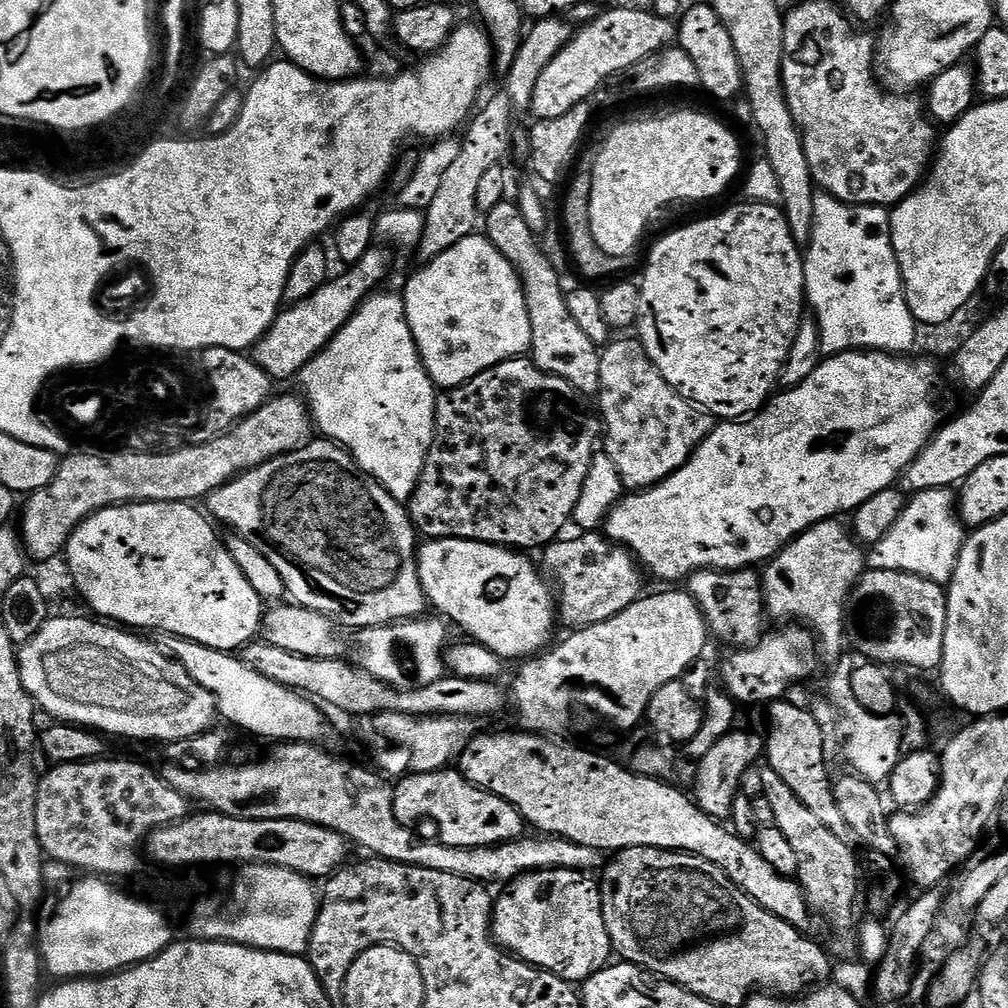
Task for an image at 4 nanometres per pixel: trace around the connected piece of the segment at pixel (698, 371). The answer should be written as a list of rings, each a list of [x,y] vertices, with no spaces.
[[[741,202],[717,216],[708,216],[705,220],[696,220],[685,228],[676,228],[669,236],[664,236],[652,248],[648,256],[648,269],[644,272],[644,280],[640,286],[640,319],[638,321],[638,339],[641,346],[650,354],[654,366],[666,378],[666,382],[677,394],[690,404],[703,408],[712,417],[724,422],[736,422],[760,411],[768,403],[780,379],[780,371],[784,369],[784,361],[788,359],[788,351],[798,334],[801,316],[806,312],[804,294],[804,258],[802,250],[794,242],[790,234],[790,226],[784,217],[783,208],[775,204]]]

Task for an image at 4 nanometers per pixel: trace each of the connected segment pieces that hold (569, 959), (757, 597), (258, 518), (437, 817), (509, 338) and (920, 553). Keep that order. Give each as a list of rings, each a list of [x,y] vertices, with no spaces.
[[[551,868],[550,870],[542,870],[541,872],[526,872],[523,876],[512,881],[501,892],[504,893],[501,896],[497,895],[494,900],[491,930],[493,940],[505,952],[515,956],[518,960],[524,960],[527,964],[531,964],[533,968],[543,968],[545,972],[553,972],[555,976],[560,976],[569,982],[589,980],[595,972],[601,972],[601,970],[608,967],[614,953],[612,943],[610,942],[610,934],[606,930],[606,922],[604,921],[604,907],[600,901],[600,889],[595,879],[592,881],[592,878],[589,878],[583,872],[575,872],[574,870],[566,870],[565,868]]]
[[[755,567],[741,568],[739,572],[717,572],[703,568],[687,577],[686,590],[694,598],[694,602],[698,602],[709,633],[715,639],[717,636],[722,643],[729,644],[729,649],[732,650],[756,647],[766,631],[766,609],[762,576]]]
[[[309,439],[298,450],[227,480],[206,497],[207,504],[207,515],[213,521],[221,520],[232,528],[228,530],[250,542],[282,574],[285,593],[299,607],[322,614],[341,629],[377,628],[425,615],[426,597],[418,574],[418,533],[407,507],[361,472],[351,454],[331,440]]]
[[[459,771],[413,772],[397,784],[400,785],[392,788],[392,805],[398,822],[405,826],[416,826],[419,820],[433,820],[440,827],[439,843],[449,844],[455,848],[491,848],[494,844],[519,840],[525,835],[525,818],[515,806],[498,798],[493,792],[483,792],[482,789],[474,787]]]
[[[473,234],[462,238],[462,242],[458,242],[454,246],[450,246],[450,250],[446,250],[446,254],[438,254],[438,258],[427,261],[423,265],[417,276],[412,276],[408,280],[408,285],[402,289],[404,297],[404,313],[408,319],[410,330],[414,334],[414,342],[418,354],[422,358],[422,366],[426,370],[426,374],[436,385],[437,389],[447,390],[457,388],[466,382],[470,382],[478,374],[482,374],[486,370],[490,370],[494,366],[498,366],[507,360],[515,360],[523,357],[532,346],[532,331],[530,330],[530,314],[527,312],[527,302],[524,297],[524,286],[520,280],[520,275],[516,271],[516,267],[512,265],[503,255],[495,248],[484,234]]]
[[[953,489],[917,492],[905,503],[898,522],[890,526],[886,538],[867,549],[866,564],[869,569],[909,572],[946,586],[958,566],[965,539],[966,529],[960,522],[958,496]]]

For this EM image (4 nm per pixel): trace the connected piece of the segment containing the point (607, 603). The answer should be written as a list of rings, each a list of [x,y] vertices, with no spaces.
[[[599,531],[576,534],[573,540],[567,540],[567,538],[554,540],[543,549],[542,556],[544,556],[543,575],[550,578],[558,593],[559,623],[565,624],[568,630],[588,628],[591,624],[614,618],[614,614],[622,614],[622,610],[626,610],[634,601],[640,599],[645,591],[644,580],[640,577],[641,565],[637,563],[632,553],[623,544],[614,543]]]

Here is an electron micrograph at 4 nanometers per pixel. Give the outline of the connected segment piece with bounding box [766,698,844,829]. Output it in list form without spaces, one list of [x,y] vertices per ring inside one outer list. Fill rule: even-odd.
[[[781,698],[771,701],[768,708],[768,740],[766,736],[766,764],[773,768],[802,798],[802,806],[810,810],[828,828],[839,829],[843,825],[842,810],[838,810],[838,802],[834,798],[830,780],[828,784],[828,764],[829,761],[824,755],[824,736],[815,720],[815,714],[807,707],[799,708],[796,704],[791,704],[788,698]]]

